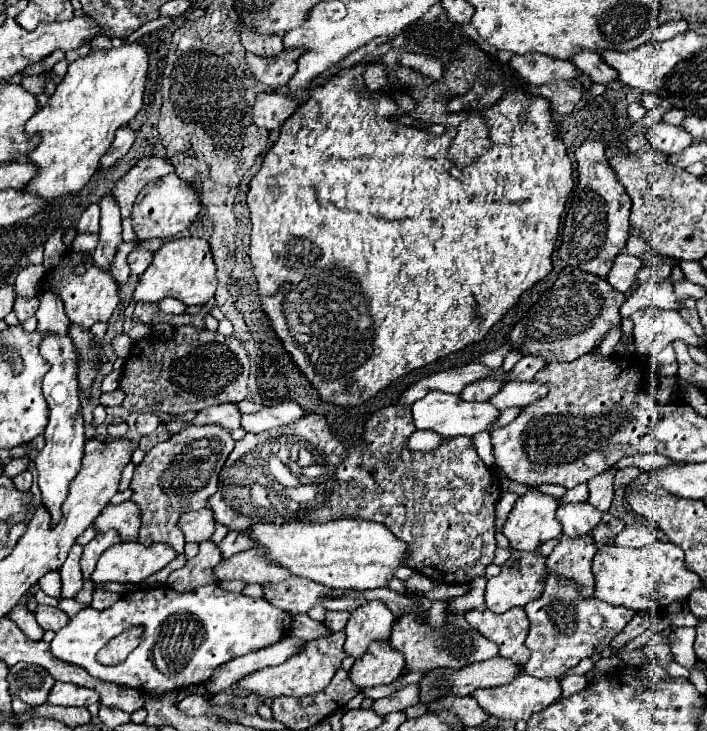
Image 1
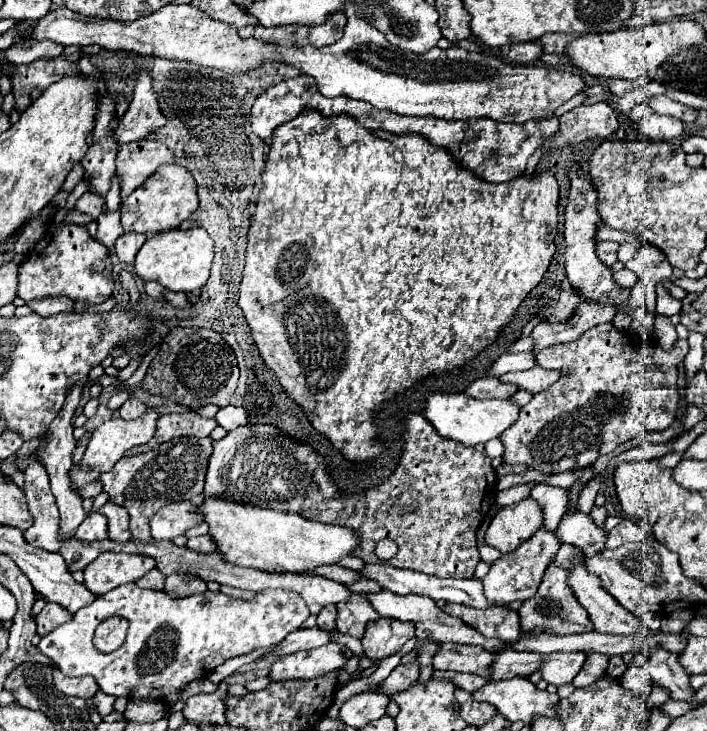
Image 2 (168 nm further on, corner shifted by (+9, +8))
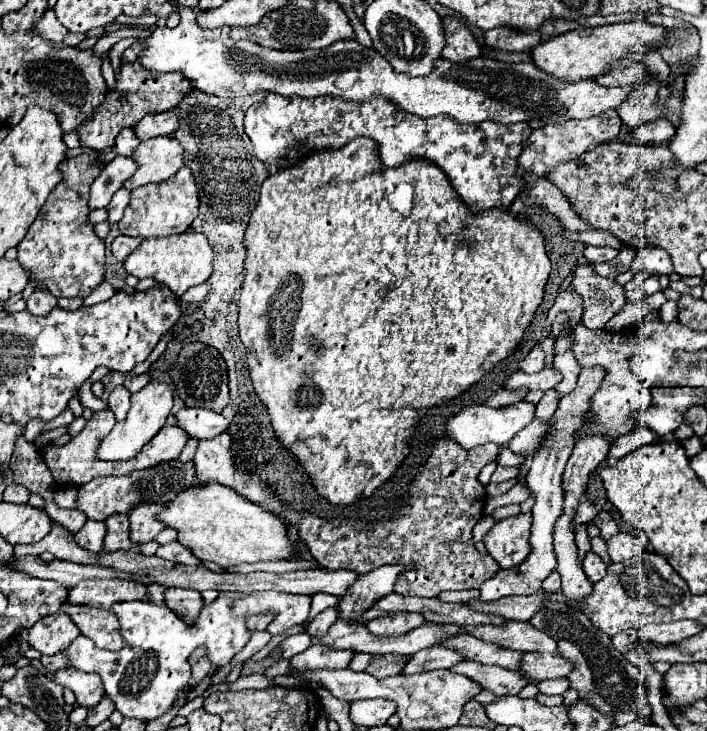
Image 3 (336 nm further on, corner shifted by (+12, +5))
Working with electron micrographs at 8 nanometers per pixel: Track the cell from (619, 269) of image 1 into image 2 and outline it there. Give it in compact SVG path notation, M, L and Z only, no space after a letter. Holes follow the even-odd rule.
M597 241L595 245L595 253L599 261L603 261L607 267L611 267L617 261L617 249L619 249L619 243L615 241Z

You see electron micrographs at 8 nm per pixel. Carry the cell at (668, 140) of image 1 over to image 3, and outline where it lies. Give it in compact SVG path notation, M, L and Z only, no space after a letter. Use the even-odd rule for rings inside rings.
M666 118L646 122L633 130L633 137L640 144L666 144L668 138L672 138L672 134L676 134L676 128Z

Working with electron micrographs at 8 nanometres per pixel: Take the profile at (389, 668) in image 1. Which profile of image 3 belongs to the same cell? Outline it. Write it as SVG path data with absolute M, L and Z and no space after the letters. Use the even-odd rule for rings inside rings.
M404 612L396 616L386 616L386 618L376 618L366 624L366 628L380 638L392 638L400 634L408 634L408 630L414 630L416 626L424 624L424 616L416 612Z

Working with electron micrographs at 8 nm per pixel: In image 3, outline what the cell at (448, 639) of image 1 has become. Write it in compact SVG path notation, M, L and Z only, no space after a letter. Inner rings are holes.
M462 660L456 666L450 668L456 674L462 674L466 678L472 678L478 682L484 690L490 690L494 696L504 696L504 694L518 694L528 680L516 674L514 670L504 670L500 666L484 666L480 662L472 660Z

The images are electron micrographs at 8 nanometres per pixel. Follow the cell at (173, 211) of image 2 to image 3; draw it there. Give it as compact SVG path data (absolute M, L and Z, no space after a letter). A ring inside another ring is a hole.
M184 166L174 174L174 178L132 190L130 204L126 206L124 218L118 222L118 228L126 236L160 238L186 232L196 216L198 216L198 186L194 182L190 168Z

